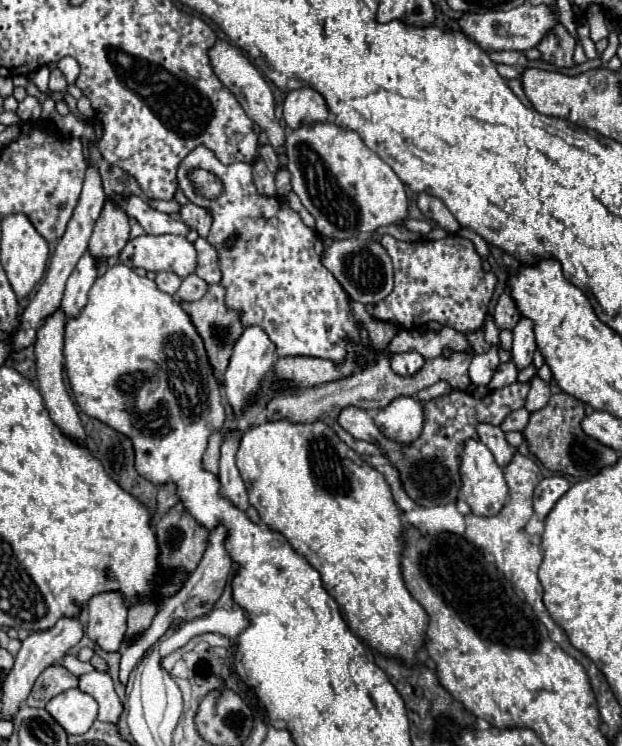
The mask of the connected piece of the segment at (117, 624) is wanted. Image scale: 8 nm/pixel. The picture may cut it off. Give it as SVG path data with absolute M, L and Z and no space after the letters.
M106 590L88 602L86 634L106 652L116 652L124 642L126 632L126 602L122 592Z

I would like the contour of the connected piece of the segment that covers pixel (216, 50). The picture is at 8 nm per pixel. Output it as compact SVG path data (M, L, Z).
M220 40L210 50L210 60L212 60L214 72L220 78L220 82L228 90L232 90L232 94L238 98L238 102L242 104L242 108L248 114L248 118L252 118L266 132L268 142L272 144L274 152L276 154L286 154L286 144L284 144L286 142L286 134L284 134L284 128L274 118L274 98L272 98L272 92L268 88L266 80L262 78L262 74L256 70L256 66L238 48L234 48L228 42L220 42Z

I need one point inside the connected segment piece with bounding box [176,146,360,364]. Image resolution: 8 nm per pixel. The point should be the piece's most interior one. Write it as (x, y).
(270, 260)

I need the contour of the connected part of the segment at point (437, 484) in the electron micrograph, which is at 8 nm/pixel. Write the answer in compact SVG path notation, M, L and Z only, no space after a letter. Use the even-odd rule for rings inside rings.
M514 382L510 386L504 386L500 390L492 390L488 396L484 398L474 398L462 390L452 390L450 394L430 400L424 406L424 430L420 434L420 438L408 446L390 442L388 438L384 438L380 434L380 430L376 428L372 416L362 410L362 408L354 408L348 406L340 412L338 416L338 424L352 434L356 440L368 440L378 444L390 464L394 464L400 470L400 478L404 484L404 490L408 492L408 496L418 502L420 506L438 506L438 504L454 504L458 494L460 494L460 472L458 472L458 464L460 464L460 452L462 452L462 442L466 438L478 438L476 436L476 424L480 422L488 422L494 426L500 426L500 422L518 408L524 408L526 396L530 390L530 382Z

